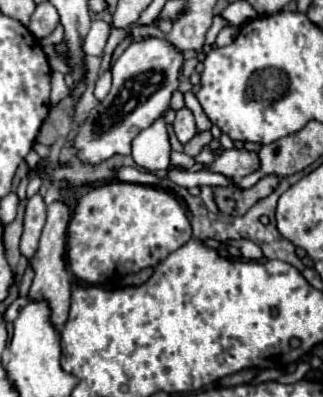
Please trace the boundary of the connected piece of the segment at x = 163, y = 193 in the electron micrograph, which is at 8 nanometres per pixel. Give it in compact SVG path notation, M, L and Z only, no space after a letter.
M111 181L93 187L77 201L67 233L67 259L75 279L105 285L145 267L155 267L191 239L191 223L167 189Z

